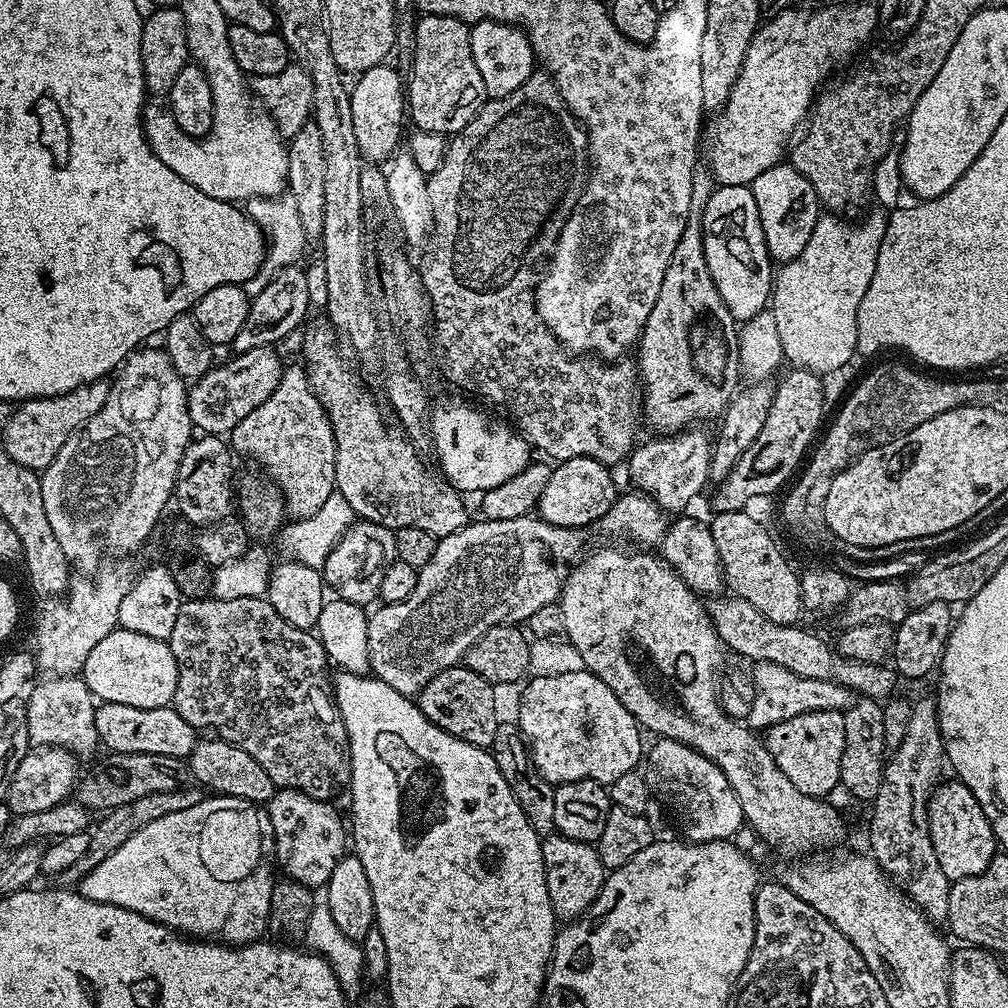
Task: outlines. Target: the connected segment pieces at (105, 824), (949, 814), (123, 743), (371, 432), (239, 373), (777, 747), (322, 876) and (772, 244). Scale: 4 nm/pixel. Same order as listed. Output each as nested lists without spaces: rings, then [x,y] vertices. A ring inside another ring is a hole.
[[[185,786],[166,794],[146,794],[146,798],[138,798],[126,806],[111,809],[101,819],[105,820],[97,828],[95,825],[91,829],[90,846],[86,846],[86,854],[82,854],[82,858],[78,858],[74,866],[60,872],[59,883],[64,886],[79,885],[82,877],[90,874],[90,870],[94,870],[94,866],[98,866],[105,858],[110,858],[110,854],[114,854],[114,850],[118,850],[118,846],[126,842],[126,838],[134,838],[134,834],[138,834],[142,826],[150,826],[150,822],[155,822],[158,818],[166,818],[166,814],[174,814],[174,810],[190,810],[190,806],[198,806],[198,802],[202,802],[205,798],[206,792],[203,787]]]
[[[941,779],[932,790],[928,803],[928,821],[930,822],[930,842],[934,842],[934,854],[938,854],[938,863],[942,865],[942,874],[949,882],[958,878],[970,878],[982,874],[986,866],[998,855],[996,835],[974,794],[961,780]]]
[[[122,702],[101,703],[94,714],[94,726],[98,730],[101,745],[109,753],[166,754],[187,758],[198,739],[197,729],[182,718],[175,708],[139,708],[122,706]]]
[[[324,318],[310,324],[302,332],[302,357],[304,356],[302,367],[308,373],[312,392],[328,415],[336,447],[336,461],[334,462],[336,491],[342,494],[342,498],[346,498],[346,502],[350,502],[353,517],[369,520],[371,524],[393,530],[415,526],[417,530],[426,530],[426,534],[437,538],[454,534],[454,530],[465,528],[470,523],[468,508],[464,505],[465,497],[451,484],[441,482],[439,479],[436,481],[428,473],[427,466],[420,461],[421,453],[399,427],[393,426],[388,432],[379,406],[368,397],[359,374],[344,361],[344,356],[340,353],[341,345],[338,343],[336,329]]]
[[[271,347],[251,348],[231,358],[233,360],[225,364],[217,363],[201,380],[188,388],[188,414],[193,429],[209,436],[231,434],[234,426],[238,426],[238,422],[242,422],[250,410],[258,410],[258,406],[262,406],[262,402],[274,394],[285,370],[285,365],[280,364],[279,354]]]
[[[810,710],[786,722],[778,722],[767,729],[766,743],[778,770],[802,790],[802,794],[817,798],[827,797],[827,792],[841,787],[842,750],[846,746],[846,722],[844,712],[834,710]]]
[[[297,788],[279,789],[268,799],[266,811],[276,843],[274,860],[287,879],[313,890],[323,889],[330,882],[334,866],[338,866],[350,844],[345,819],[343,822],[334,805],[326,800],[310,798],[310,794]]]
[[[788,162],[776,164],[770,170],[762,170],[750,187],[758,206],[758,218],[762,222],[762,234],[766,238],[768,252],[777,265],[788,264],[802,254],[806,242],[810,242],[810,234],[814,234],[814,226],[822,215],[818,194],[808,179]]]

